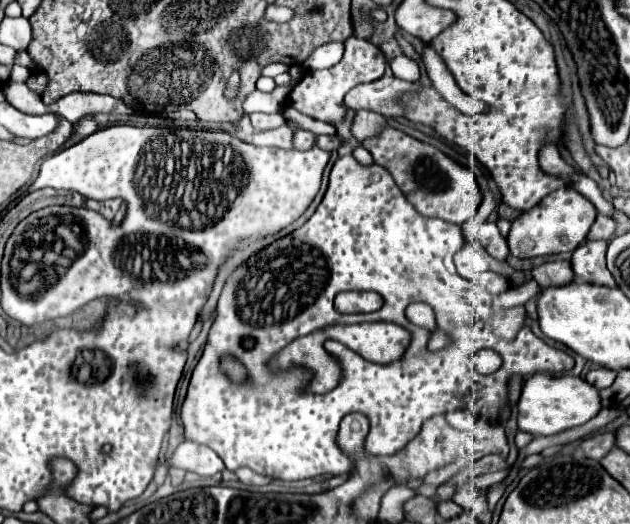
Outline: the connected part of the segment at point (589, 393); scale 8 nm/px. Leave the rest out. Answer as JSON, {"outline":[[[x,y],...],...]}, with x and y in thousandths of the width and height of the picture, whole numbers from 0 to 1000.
{"outline":[[[849,712],[837,719],[837,727],[830,731],[830,746],[821,765],[821,784],[824,784],[821,811],[827,823],[843,826],[846,834],[881,830],[941,800],[954,784],[954,761],[951,746],[922,719],[910,716],[881,719],[868,712]]]}

